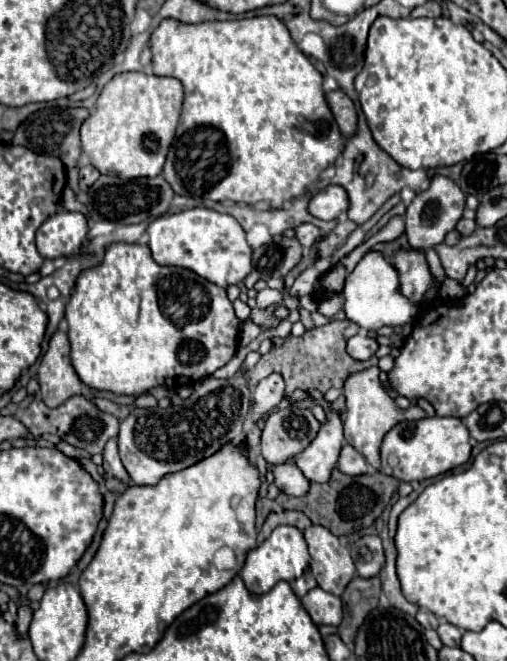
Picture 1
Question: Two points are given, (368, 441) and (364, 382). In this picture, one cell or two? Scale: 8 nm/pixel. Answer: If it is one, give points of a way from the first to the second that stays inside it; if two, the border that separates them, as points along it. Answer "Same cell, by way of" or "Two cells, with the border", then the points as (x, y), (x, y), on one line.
Same cell, by way of (369, 412)

